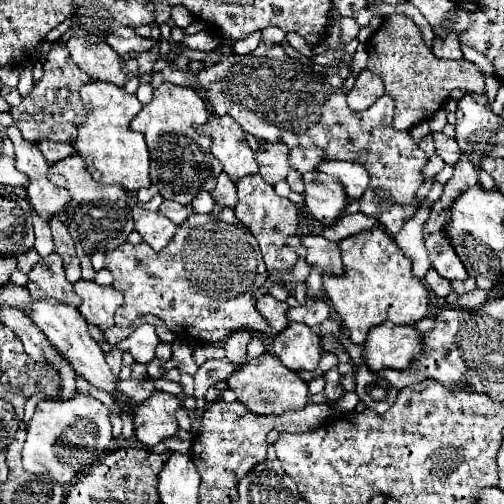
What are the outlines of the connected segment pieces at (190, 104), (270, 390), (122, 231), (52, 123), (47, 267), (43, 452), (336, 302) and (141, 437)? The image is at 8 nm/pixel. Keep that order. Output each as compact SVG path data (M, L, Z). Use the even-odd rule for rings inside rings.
M163 82L153 90L153 98L131 120L129 128L143 132L151 156L151 182L159 188L165 200L189 204L197 192L213 190L217 176L221 174L219 162L209 152L209 138L195 132L197 118L207 118L207 110L199 94L189 86L175 86Z
M269 352L237 368L227 378L227 386L237 394L237 400L253 414L283 414L291 410L301 410L303 406L307 406L307 400L309 400L307 382L303 382L297 372L287 370L279 362L279 358L275 358L275 354L269 354Z
M69 156L51 164L47 178L55 186L63 186L65 190L69 190L71 202L65 208L65 214L69 216L67 230L71 238L83 246L85 254L115 250L133 232L133 218L131 218L131 210L127 208L127 192L121 186L95 182L91 174L87 174L83 160L79 156Z
M63 42L53 44L43 68L43 78L35 84L33 92L27 98L23 98L17 108L11 110L11 116L17 128L21 130L23 138L27 138L29 142L39 142L43 138L55 142L71 142L71 138L75 138L78 127L84 123L89 111L89 107L81 104L79 98L79 88L89 82L89 76L81 72L79 66L71 60L69 50Z
M59 254L45 256L31 272L27 290L35 300L55 298L71 306L79 306L79 296L73 292L73 284L65 280L65 270Z
M75 394L69 400L39 400L27 428L23 446L23 468L33 474L49 474L59 484L69 484L81 470L93 466L111 442L109 408L99 400Z
M381 226L341 240L339 250L343 274L323 274L323 288L355 344L363 344L369 328L387 320L393 324L413 324L415 320L425 318L427 290L421 280L413 278L411 260L403 256L397 242Z
M153 392L145 402L141 402L135 408L133 414L133 428L135 438L153 448L157 442L175 436L179 430L175 412L179 408L179 400L173 394L167 392Z

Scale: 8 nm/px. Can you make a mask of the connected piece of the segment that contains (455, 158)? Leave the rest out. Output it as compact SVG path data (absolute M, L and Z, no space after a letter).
M433 132L433 140L435 140L437 156L441 156L445 160L445 164L455 166L459 162L459 156L461 156L461 152L457 148L457 142L453 138L447 138L441 132Z

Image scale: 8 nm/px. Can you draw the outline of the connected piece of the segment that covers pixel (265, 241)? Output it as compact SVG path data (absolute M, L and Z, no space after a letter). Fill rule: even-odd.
M259 174L241 178L237 182L237 198L239 198L239 202L237 202L237 208L235 208L235 216L257 238L259 248L263 252L263 262L267 266L267 272L273 274L273 276L279 276L279 272L285 272L287 268L293 268L293 264L297 262L297 254L291 248L287 248L283 240L297 232L299 212L297 212L295 204L291 200L281 198L279 194L275 194L273 186L265 184L263 178L259 178Z

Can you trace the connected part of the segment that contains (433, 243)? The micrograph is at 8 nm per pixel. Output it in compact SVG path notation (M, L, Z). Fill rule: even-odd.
M435 232L425 238L425 248L431 258L433 268L447 280L465 280L469 274L459 262L449 238L445 232Z

